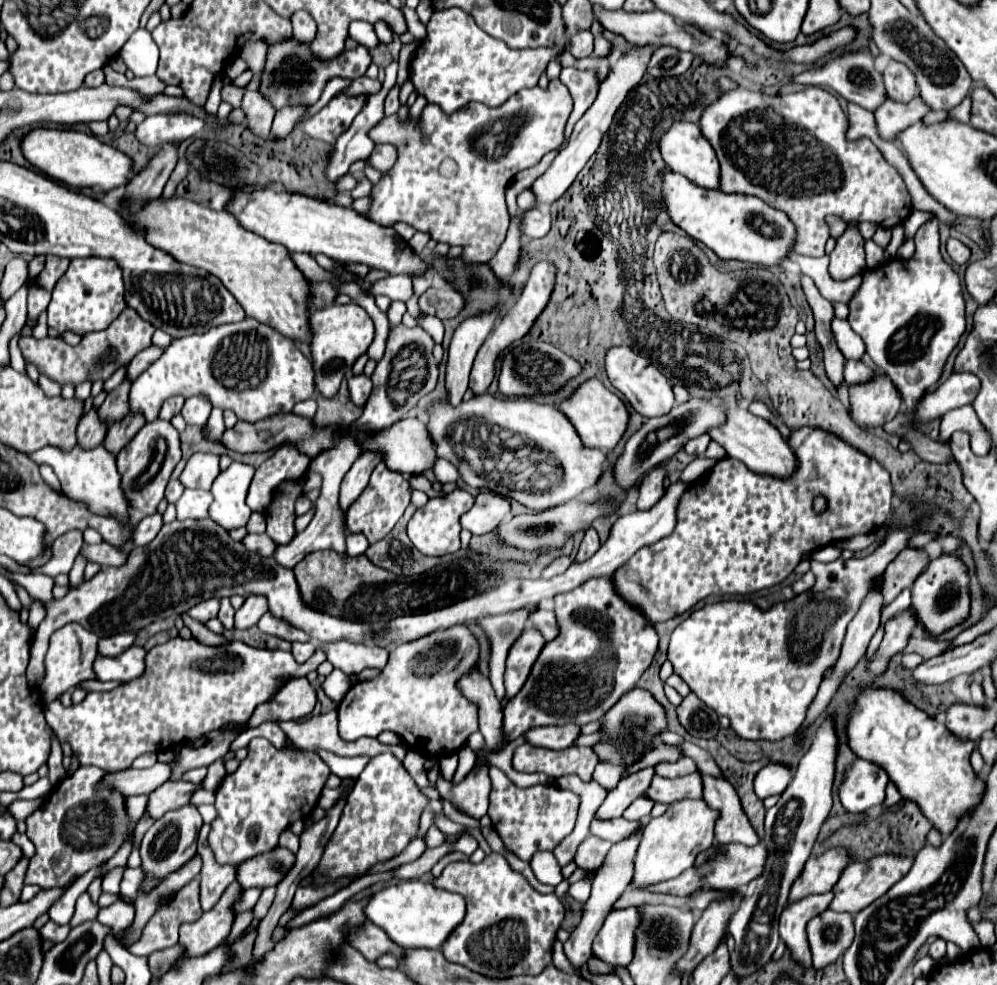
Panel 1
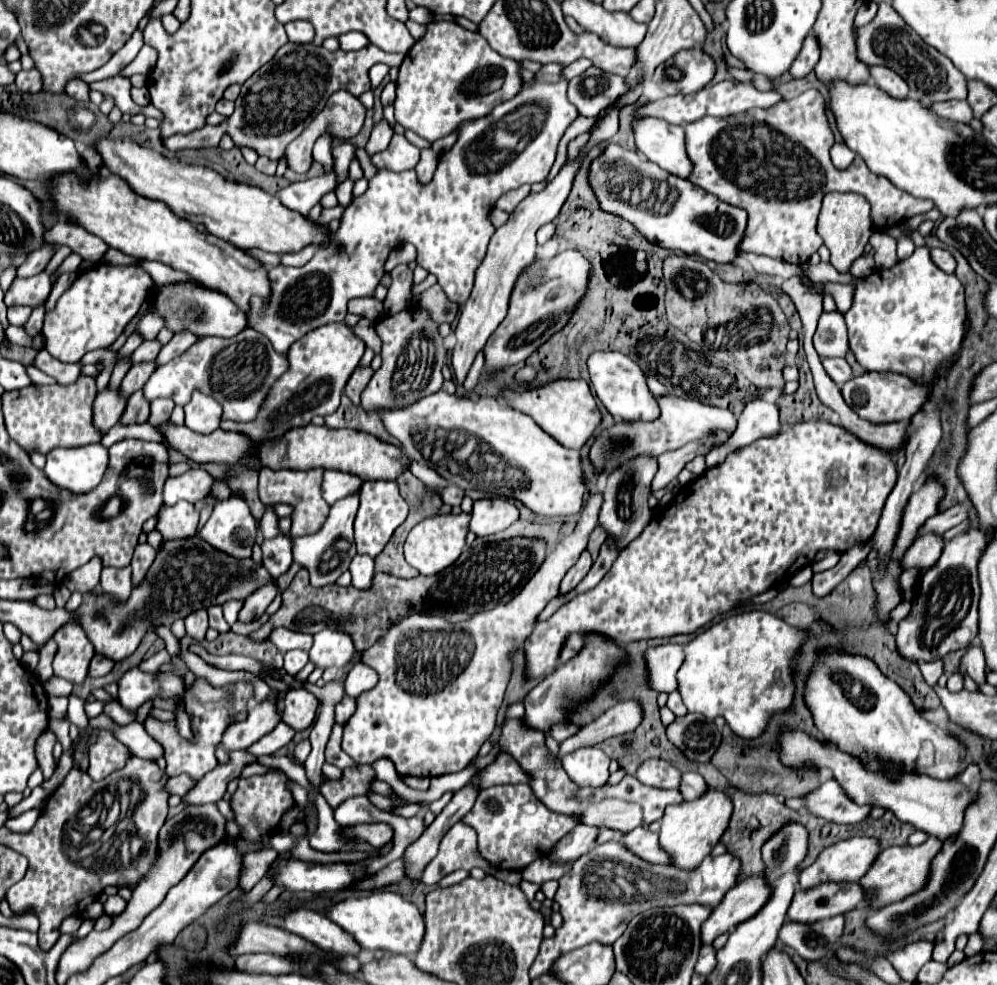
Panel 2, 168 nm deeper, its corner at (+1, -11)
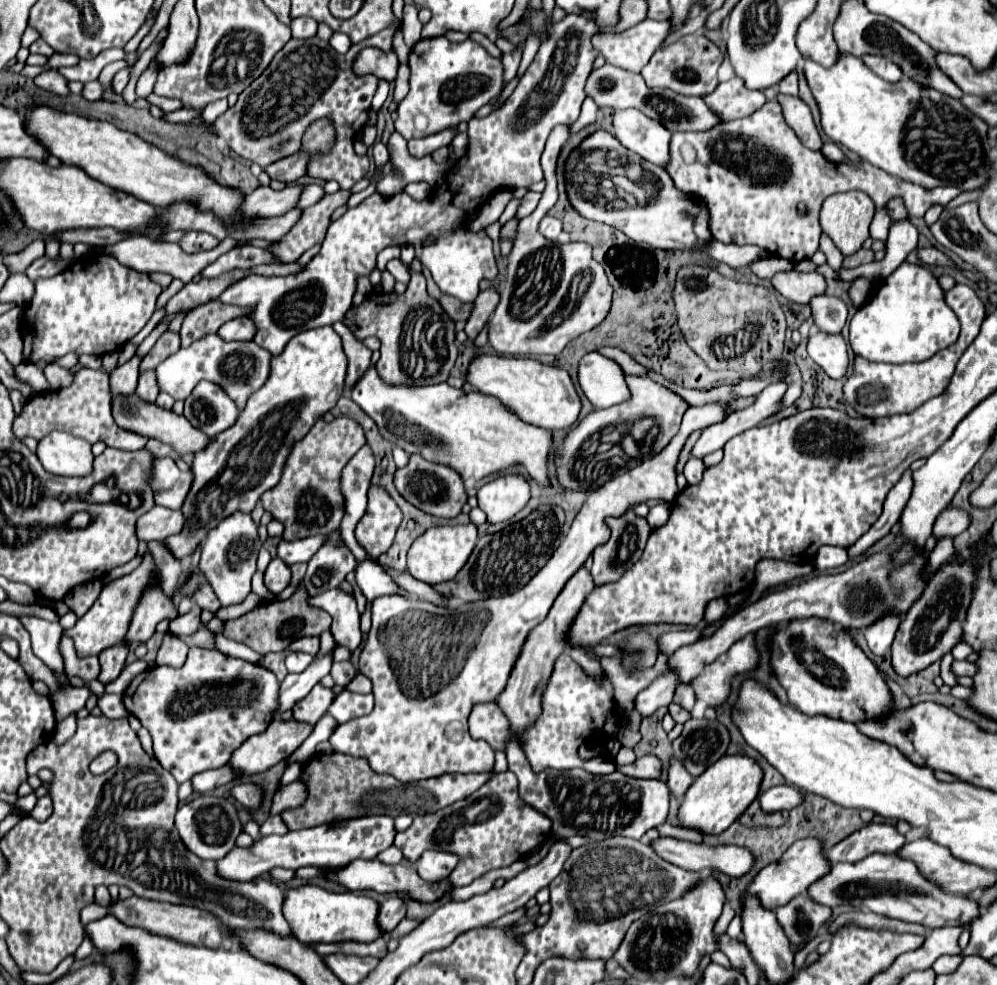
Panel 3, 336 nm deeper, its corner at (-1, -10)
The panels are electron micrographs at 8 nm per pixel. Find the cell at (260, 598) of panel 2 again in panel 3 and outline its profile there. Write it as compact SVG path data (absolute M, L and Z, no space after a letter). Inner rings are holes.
M276 557L276 559L270 561L270 565L268 565L266 573L264 573L264 583L266 583L266 587L270 591L282 593L290 585L290 577L292 577L290 567L282 559Z

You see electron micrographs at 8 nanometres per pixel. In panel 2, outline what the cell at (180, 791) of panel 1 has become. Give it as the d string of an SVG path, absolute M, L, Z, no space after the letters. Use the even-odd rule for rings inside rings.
M244 750L230 752L230 762L224 764L224 766L216 766L202 780L198 780L194 784L194 788L188 790L182 796L182 804L186 804L186 806L204 806L204 804L218 802L226 792L226 784L232 778L238 778L242 766L248 764L248 762L256 762L256 756L248 756Z

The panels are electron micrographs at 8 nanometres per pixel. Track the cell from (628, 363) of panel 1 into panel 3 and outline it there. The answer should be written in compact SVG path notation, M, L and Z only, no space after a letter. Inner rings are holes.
M592 351L578 363L578 383L594 409L606 409L628 399L624 371L610 359Z

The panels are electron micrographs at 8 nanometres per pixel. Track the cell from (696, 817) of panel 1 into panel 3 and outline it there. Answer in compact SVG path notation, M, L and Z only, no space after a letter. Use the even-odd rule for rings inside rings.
M724 755L716 765L708 767L686 791L680 805L680 821L688 829L700 829L704 833L722 833L728 829L758 797L762 783L762 767L756 759L746 755Z

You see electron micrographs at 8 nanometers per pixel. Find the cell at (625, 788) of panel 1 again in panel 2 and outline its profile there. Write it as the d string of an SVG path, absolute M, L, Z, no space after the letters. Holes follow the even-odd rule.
M578 824L578 828L574 828L574 832L566 834L554 846L554 852L550 852L550 860L552 862L568 862L568 860L576 860L576 858L584 856L596 844L598 832L600 832L598 826Z

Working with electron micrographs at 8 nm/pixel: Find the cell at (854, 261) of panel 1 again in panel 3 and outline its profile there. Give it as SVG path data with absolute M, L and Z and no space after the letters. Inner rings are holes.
M846 191L830 195L820 213L822 231L832 237L842 255L856 253L870 237L868 227L874 215L874 203L864 191Z

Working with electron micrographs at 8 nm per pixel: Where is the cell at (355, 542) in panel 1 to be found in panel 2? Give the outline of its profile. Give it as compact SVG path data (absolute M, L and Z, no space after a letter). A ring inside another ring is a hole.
M356 554L350 564L350 574L352 574L352 586L368 590L370 580L374 576L374 560L370 556Z

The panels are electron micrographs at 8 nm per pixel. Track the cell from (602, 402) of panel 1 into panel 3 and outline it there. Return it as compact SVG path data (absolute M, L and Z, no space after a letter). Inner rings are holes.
M478 355L470 361L466 371L466 381L474 385L480 393L496 397L508 411L518 415L524 423L542 429L566 429L580 413L580 397L574 389L570 375L546 363L526 357L498 357L498 355Z

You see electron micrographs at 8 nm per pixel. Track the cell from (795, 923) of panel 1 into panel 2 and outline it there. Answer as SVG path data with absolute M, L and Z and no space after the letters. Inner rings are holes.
M822 884L810 888L810 892L798 890L788 908L788 922L812 924L846 914L866 900L866 896L860 884Z

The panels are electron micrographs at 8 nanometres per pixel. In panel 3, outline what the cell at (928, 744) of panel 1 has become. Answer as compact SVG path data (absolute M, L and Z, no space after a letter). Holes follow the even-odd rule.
M808 617L808 619L794 619L786 627L780 627L772 637L774 653L770 653L770 669L776 675L778 683L786 689L790 705L798 707L806 715L828 715L832 719L856 723L860 719L880 719L886 711L892 709L892 695L886 687L878 667L866 657L866 653L852 641L852 637L842 629L836 627L828 619Z

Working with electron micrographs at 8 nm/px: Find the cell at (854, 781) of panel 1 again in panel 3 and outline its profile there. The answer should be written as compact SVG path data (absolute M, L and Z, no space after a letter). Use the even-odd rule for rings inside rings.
M778 785L770 787L760 795L760 809L764 813L776 813L776 811L790 811L800 803L802 793L790 785Z

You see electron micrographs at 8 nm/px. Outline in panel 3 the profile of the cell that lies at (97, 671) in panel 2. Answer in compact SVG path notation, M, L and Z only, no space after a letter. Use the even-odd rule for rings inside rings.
M62 635L60 639L60 655L64 659L64 671L68 677L80 677L86 683L98 677L100 673L98 657L80 657L68 635Z

